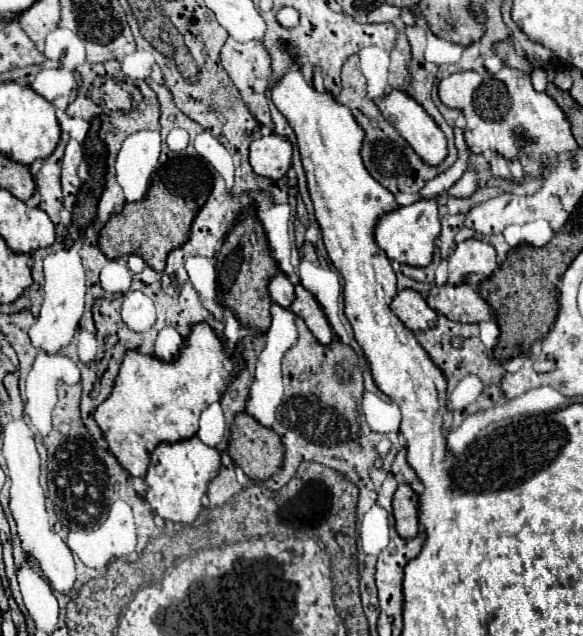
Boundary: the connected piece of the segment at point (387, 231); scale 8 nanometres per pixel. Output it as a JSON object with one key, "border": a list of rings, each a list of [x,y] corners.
{"border":[[[420,198],[414,204],[400,206],[392,212],[386,212],[376,224],[376,244],[386,252],[390,260],[410,264],[410,266],[428,266],[432,262],[434,240],[440,234],[438,222],[438,198]]]}

